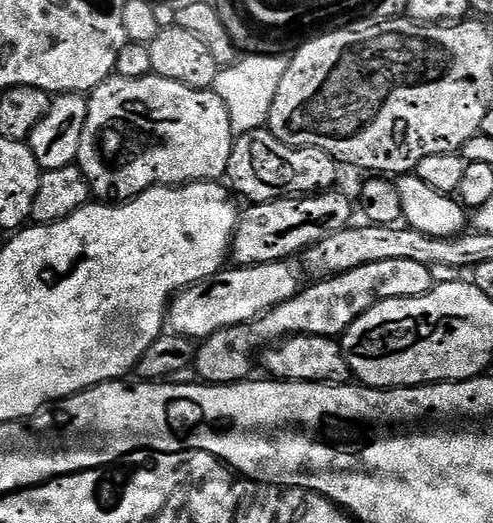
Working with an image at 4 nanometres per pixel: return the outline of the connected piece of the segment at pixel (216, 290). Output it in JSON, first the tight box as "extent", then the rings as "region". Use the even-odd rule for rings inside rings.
{"extent":[168,261,302,339],"region":[[[276,261],[266,265],[222,267],[215,275],[187,287],[170,301],[168,328],[184,337],[204,339],[224,329],[254,321],[279,303],[287,303],[287,299],[302,288],[302,274],[298,270],[297,274],[291,266],[289,261]]]}

